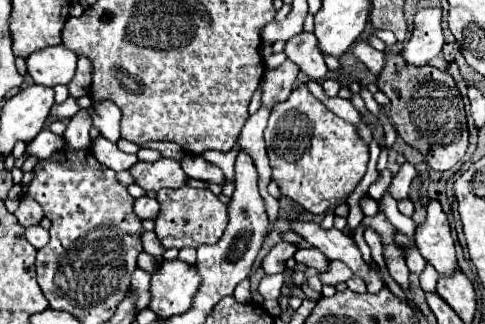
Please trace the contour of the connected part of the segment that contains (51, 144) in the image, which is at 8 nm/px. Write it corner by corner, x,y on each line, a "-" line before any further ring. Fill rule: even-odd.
42,130
42,132
38,132
38,138
34,138
32,144
26,148
26,152
30,156
38,156
40,160
46,160
56,150
62,150
64,144
66,144
64,136
58,136
54,132
50,132
50,130

